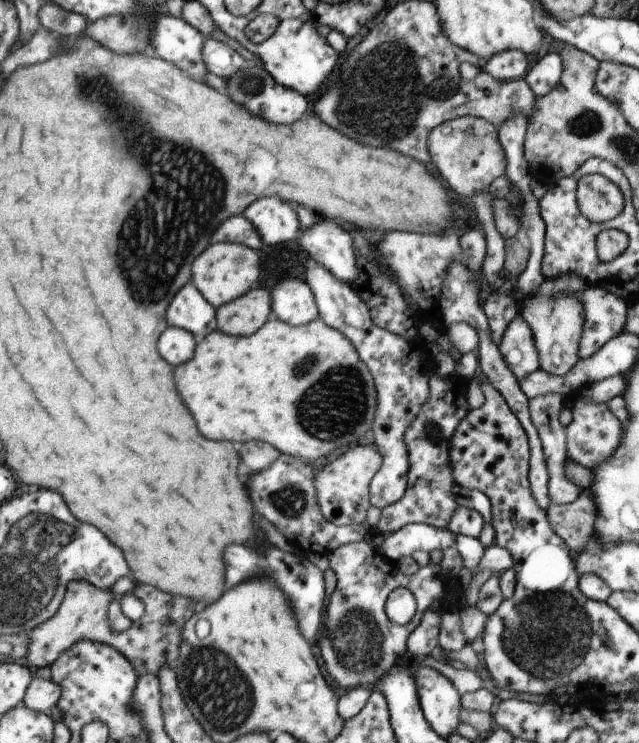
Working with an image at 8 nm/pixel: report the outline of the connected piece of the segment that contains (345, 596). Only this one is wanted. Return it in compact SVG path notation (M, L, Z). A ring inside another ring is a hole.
M363 540L357 543L349 543L345 546L340 546L338 549L327 555L329 568L335 574L336 584L333 592L327 598L326 620L322 623L320 632L325 632L319 642L321 648L321 656L323 656L323 664L331 676L331 680L335 682L341 691L351 690L351 688L361 687L368 691L373 690L373 684L377 680L381 680L385 676L385 672L395 665L395 660L402 657L406 650L406 640L411 631L421 622L423 613L435 600L438 600L443 595L445 589L444 577L441 573L439 565L427 564L417 569L411 576L403 576L397 566L393 562L387 560L387 568L383 558L373 552L371 546L363 544ZM395 588L407 588L415 595L418 602L418 612L415 613L416 618L411 619L404 625L393 624L383 612L383 603L387 594Z

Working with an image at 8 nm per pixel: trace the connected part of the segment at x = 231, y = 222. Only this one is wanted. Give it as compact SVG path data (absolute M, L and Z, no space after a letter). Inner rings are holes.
M245 214L229 218L219 228L219 232L213 234L211 245L221 242L243 243L256 251L261 250L261 246L263 246L263 238L257 232L257 228L253 226L253 222L246 219Z

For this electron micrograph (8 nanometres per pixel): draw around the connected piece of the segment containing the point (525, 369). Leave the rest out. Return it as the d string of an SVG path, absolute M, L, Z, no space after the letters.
M518 313L503 331L498 351L507 368L520 381L537 370L538 350L531 342L533 331L527 328L528 323Z

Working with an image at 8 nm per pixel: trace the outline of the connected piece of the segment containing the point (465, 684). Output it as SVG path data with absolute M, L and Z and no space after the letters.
M425 656L419 666L427 666L437 670L451 682L460 696L481 688L481 674L467 668L454 669L442 659Z

